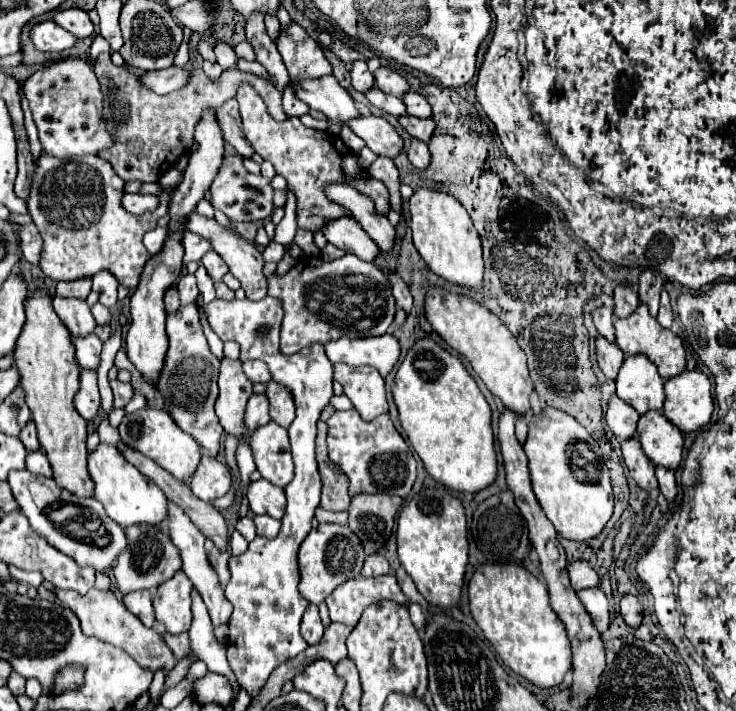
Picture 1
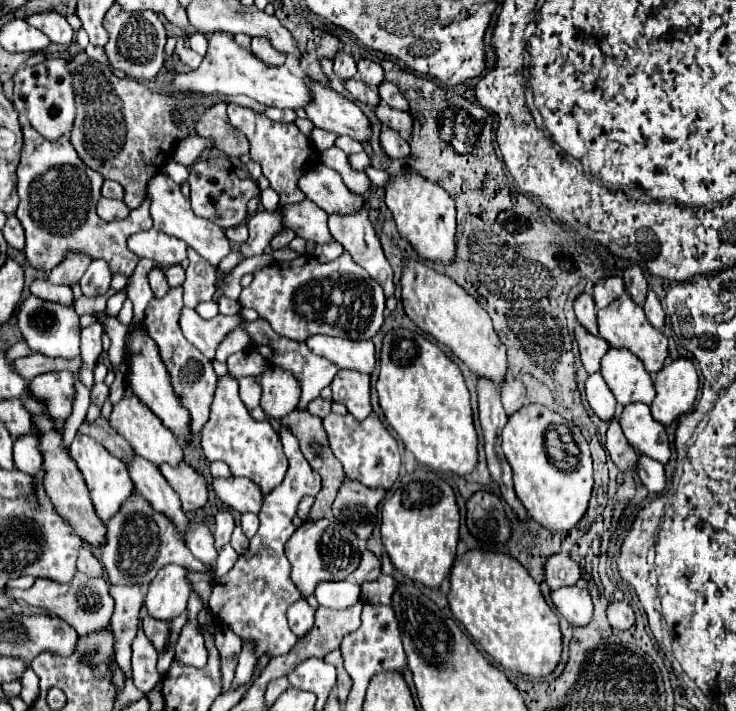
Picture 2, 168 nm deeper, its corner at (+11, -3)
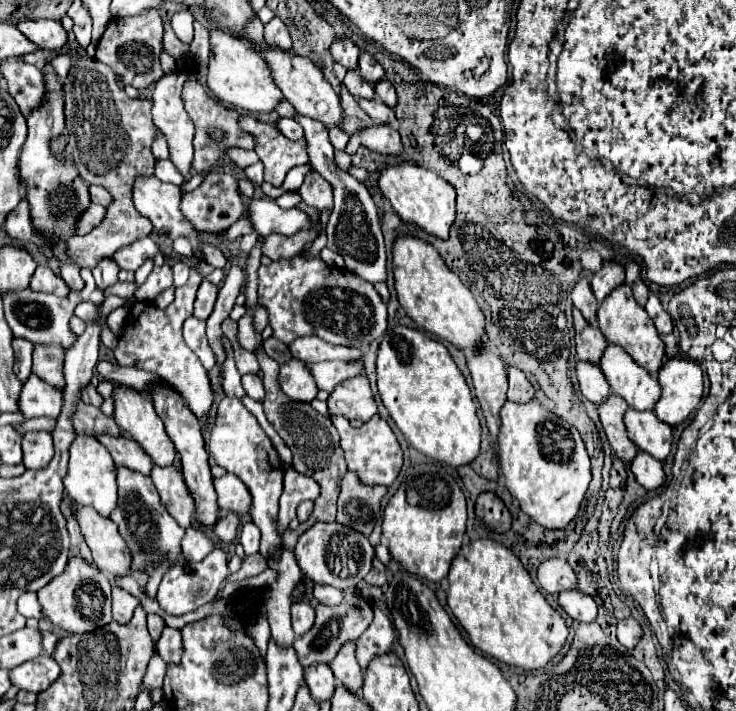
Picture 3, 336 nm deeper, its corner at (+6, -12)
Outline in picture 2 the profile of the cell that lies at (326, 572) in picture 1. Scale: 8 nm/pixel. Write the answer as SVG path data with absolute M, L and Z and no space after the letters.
M319 519L303 523L295 535L285 543L285 553L291 563L291 579L303 597L311 597L317 583L321 581L341 581L349 577L359 565L357 537L351 529L335 519Z

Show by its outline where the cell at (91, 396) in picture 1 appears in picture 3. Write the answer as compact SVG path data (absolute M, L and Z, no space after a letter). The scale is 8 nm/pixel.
M30 374L22 386L18 408L24 418L58 418L62 410L62 392L42 382L38 376Z

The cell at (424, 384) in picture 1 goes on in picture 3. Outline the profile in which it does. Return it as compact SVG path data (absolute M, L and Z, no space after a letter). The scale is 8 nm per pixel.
M396 326L392 328L378 346L378 358L376 358L376 374L378 374L378 394L390 412L392 420L400 428L400 432L406 436L406 440L420 450L422 454L440 460L444 464L450 464L454 468L462 464L470 464L480 450L480 420L476 416L476 406L472 402L470 388L454 364L452 356L444 348L442 342L432 340L420 330L408 328L408 326Z

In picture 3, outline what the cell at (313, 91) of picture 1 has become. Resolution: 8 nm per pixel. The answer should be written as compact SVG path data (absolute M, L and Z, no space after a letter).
M210 28L210 62L208 62L208 88L224 102L240 110L270 112L284 98L280 88L270 78L270 70L260 54L248 48L240 38L220 28Z

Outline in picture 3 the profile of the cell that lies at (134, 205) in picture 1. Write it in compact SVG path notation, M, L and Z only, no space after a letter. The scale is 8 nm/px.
M90 204L90 208L86 208L86 212L82 212L82 220L78 222L78 232L76 234L80 234L80 236L88 234L94 226L98 226L104 220L104 214L106 214L104 206Z

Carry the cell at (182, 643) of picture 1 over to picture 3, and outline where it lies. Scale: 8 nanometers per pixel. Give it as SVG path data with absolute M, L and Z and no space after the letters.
M148 614L148 632L150 632L150 636L152 636L154 642L160 638L164 626L166 624L164 624L164 620L158 614Z

